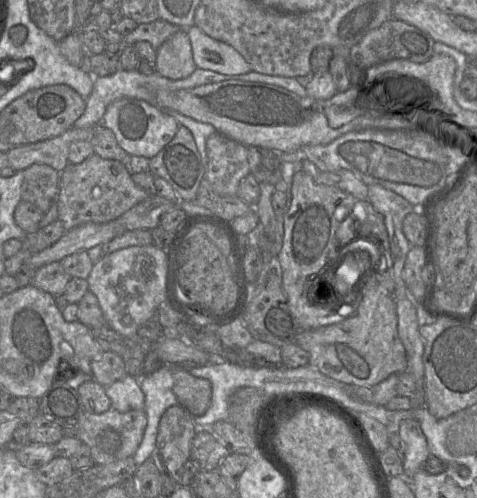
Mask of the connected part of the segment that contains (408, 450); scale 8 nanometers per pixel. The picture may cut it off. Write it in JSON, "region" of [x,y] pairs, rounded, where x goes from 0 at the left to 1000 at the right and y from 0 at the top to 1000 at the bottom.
{"region":[[[870,841],[845,843],[836,853],[834,871],[849,894],[847,958],[862,962],[899,916],[895,884],[878,847]]]}

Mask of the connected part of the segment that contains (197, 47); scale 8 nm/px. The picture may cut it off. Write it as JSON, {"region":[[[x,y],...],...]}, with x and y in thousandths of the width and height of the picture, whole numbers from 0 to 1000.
{"region":[[[413,52],[396,54],[392,68],[413,137],[472,151],[501,151],[528,143],[526,133],[488,94],[442,76]]]}

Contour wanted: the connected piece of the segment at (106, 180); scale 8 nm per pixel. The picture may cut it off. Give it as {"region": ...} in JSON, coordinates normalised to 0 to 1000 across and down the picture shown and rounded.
{"region":[[[195,309],[189,315],[184,315],[180,321],[166,329],[149,329],[145,327],[140,335],[126,347],[126,373],[124,373],[124,386],[119,392],[119,422],[122,422],[122,442],[126,442],[136,458],[136,464],[147,464],[161,454],[168,454],[176,448],[226,448],[237,442],[243,442],[252,434],[256,434],[260,428],[264,428],[268,422],[285,414],[287,410],[300,406],[306,402],[314,390],[310,390],[302,380],[294,378],[283,369],[283,365],[277,361],[275,355],[277,347],[273,339],[266,335],[266,331],[260,325],[252,325],[247,321],[231,321],[231,319],[218,319],[210,313]]]}

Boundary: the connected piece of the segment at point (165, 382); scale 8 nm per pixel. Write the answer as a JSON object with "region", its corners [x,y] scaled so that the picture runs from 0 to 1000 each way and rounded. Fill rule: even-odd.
{"region":[[[340,731],[327,745],[287,761],[304,795],[302,827],[308,837],[300,882],[279,914],[283,930],[291,936],[317,918],[327,902],[331,853],[340,831],[350,819],[375,809],[361,785],[365,761],[354,735]]]}

